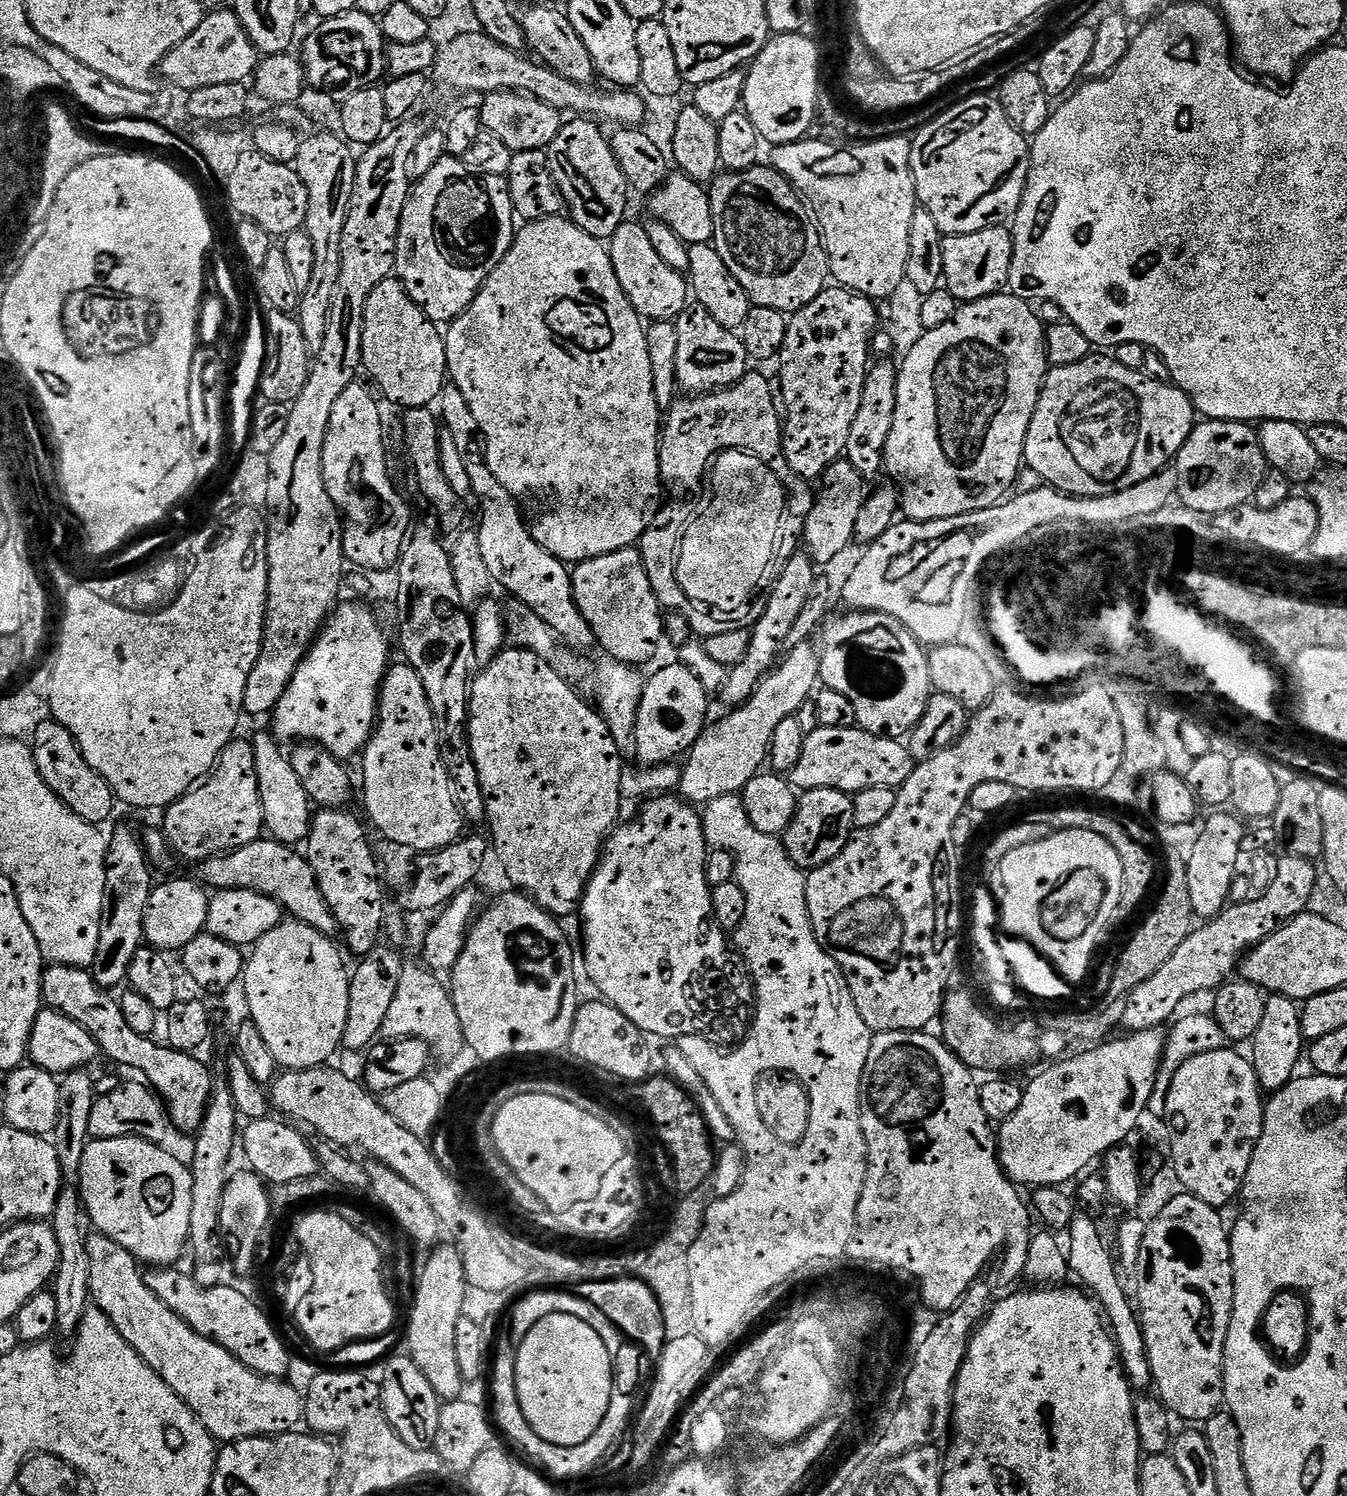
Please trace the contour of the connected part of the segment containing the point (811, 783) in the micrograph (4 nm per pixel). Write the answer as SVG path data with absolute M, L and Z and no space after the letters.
M818 727L805 735L802 758L790 773L790 780L797 789L809 792L819 788L837 788L849 794L870 790L870 786L900 789L910 778L914 761L907 743L890 736L875 736L862 727Z

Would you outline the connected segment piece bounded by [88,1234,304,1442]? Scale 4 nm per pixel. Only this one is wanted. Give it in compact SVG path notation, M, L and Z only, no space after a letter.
M101 1234L88 1237L90 1254L90 1286L88 1291L95 1307L100 1308L110 1318L116 1329L171 1388L190 1406L190 1410L206 1426L212 1439L217 1442L242 1440L250 1436L274 1436L281 1432L291 1432L301 1423L304 1411L302 1392L284 1378L260 1376L252 1372L234 1354L218 1346L210 1338L198 1334L187 1320L183 1320L174 1309L150 1290L145 1273L140 1273L141 1265L136 1257L109 1238Z

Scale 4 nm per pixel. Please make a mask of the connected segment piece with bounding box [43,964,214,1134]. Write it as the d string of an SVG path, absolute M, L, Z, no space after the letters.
M54 964L44 969L43 1003L57 1008L62 1014L74 1018L96 1039L101 1053L120 1064L133 1064L139 1075L154 1089L168 1109L168 1119L173 1129L192 1134L199 1129L212 1099L214 1083L212 1072L190 1052L169 1048L167 1043L155 1044L152 1036L143 1036L126 1022L119 1003L111 1000L109 993L101 988L87 968L71 968L65 964Z

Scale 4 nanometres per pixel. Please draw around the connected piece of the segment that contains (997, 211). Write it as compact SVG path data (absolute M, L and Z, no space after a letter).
M968 94L968 97L961 104L956 104L953 108L946 109L941 116L940 113L933 115L932 119L911 137L911 142L912 177L916 183L916 199L919 207L932 215L932 221L935 222L937 230L944 236L974 234L978 230L1004 226L1015 217L1016 211L1022 206L1022 198L1028 185L1028 171L1032 165L1032 149L1030 147L1029 137L1014 127L1006 114L1006 110L1001 106L999 99L995 95Z

